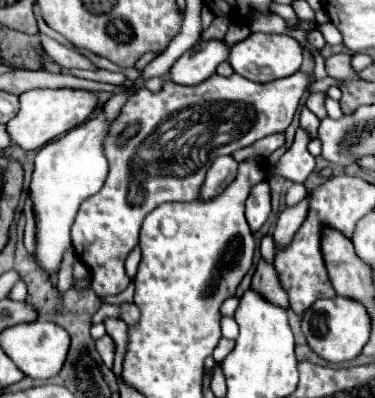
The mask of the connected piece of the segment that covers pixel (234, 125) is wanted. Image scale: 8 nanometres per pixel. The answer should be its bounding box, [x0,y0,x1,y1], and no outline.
[71,71,311,295]

